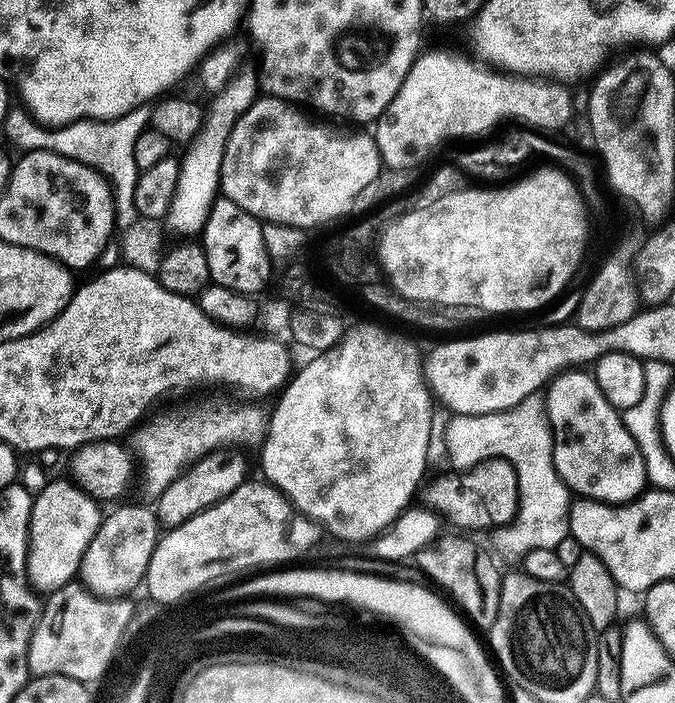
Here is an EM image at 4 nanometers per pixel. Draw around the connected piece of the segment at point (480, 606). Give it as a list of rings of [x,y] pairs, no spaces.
[[[441,535],[435,542],[416,553],[415,563],[420,563],[421,570],[433,580],[431,581],[433,585],[441,584],[449,592],[447,595],[455,601],[459,611],[477,629],[490,630],[494,626],[494,618],[500,601],[502,568],[492,561],[491,551],[483,552],[474,541],[464,537],[467,535],[456,535],[460,536]]]

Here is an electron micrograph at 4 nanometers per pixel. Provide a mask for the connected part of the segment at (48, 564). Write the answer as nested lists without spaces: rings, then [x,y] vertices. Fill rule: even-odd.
[[[71,479],[52,480],[32,501],[28,523],[28,583],[37,593],[51,594],[77,579],[86,546],[100,529],[101,505]]]

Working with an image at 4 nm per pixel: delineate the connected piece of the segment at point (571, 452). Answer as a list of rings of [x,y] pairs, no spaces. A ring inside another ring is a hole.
[[[568,370],[555,377],[544,396],[545,412],[552,428],[552,457],[556,472],[571,493],[582,498],[600,500],[604,504],[628,504],[641,495],[646,488],[648,475],[642,458],[639,441],[632,436],[631,429],[624,423],[621,413],[606,402],[595,377],[584,370]]]

